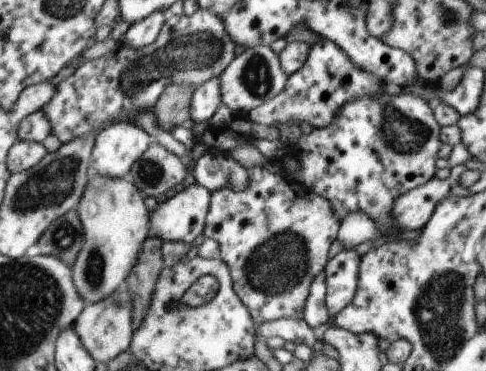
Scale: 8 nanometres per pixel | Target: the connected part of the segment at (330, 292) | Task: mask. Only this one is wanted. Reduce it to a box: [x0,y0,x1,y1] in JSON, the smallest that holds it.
[325,249,361,317]

